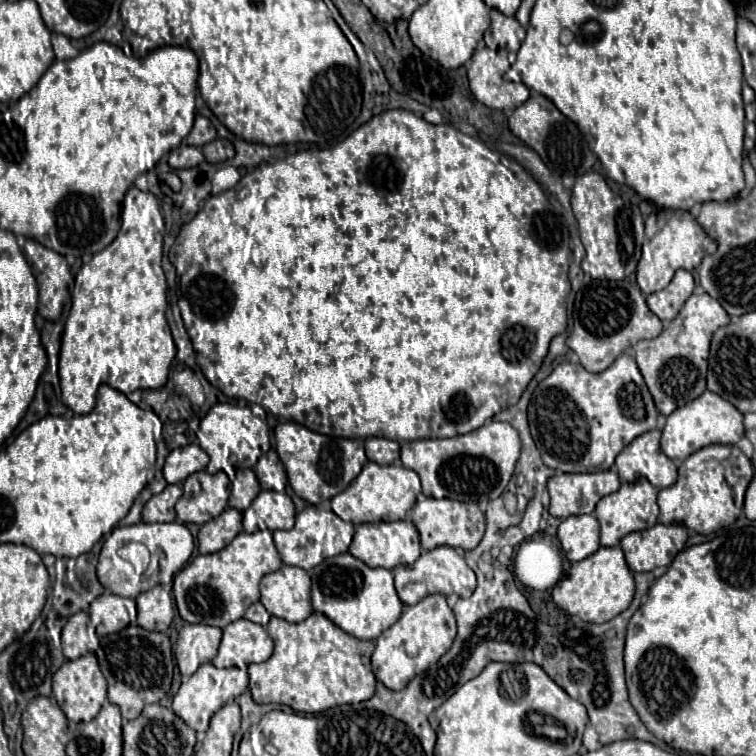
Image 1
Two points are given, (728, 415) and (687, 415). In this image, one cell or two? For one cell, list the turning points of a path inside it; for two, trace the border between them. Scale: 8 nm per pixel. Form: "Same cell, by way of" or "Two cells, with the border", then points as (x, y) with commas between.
Same cell, by way of (710, 416)

